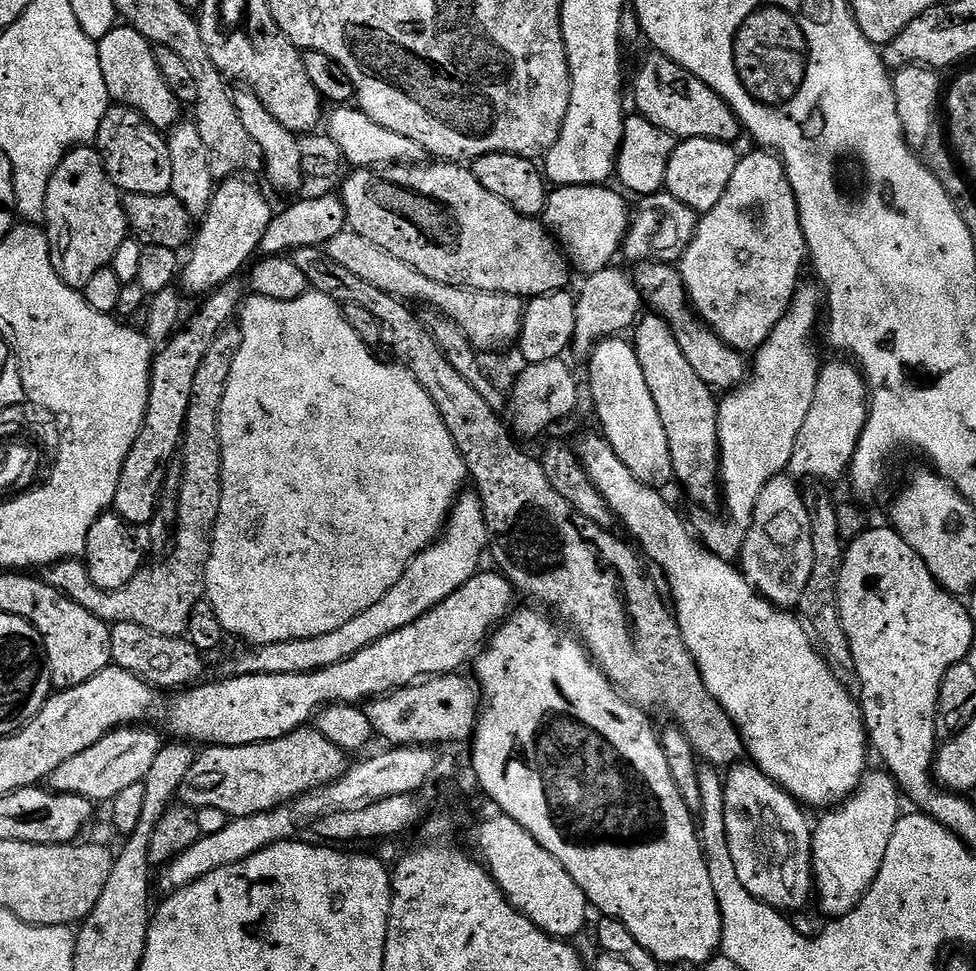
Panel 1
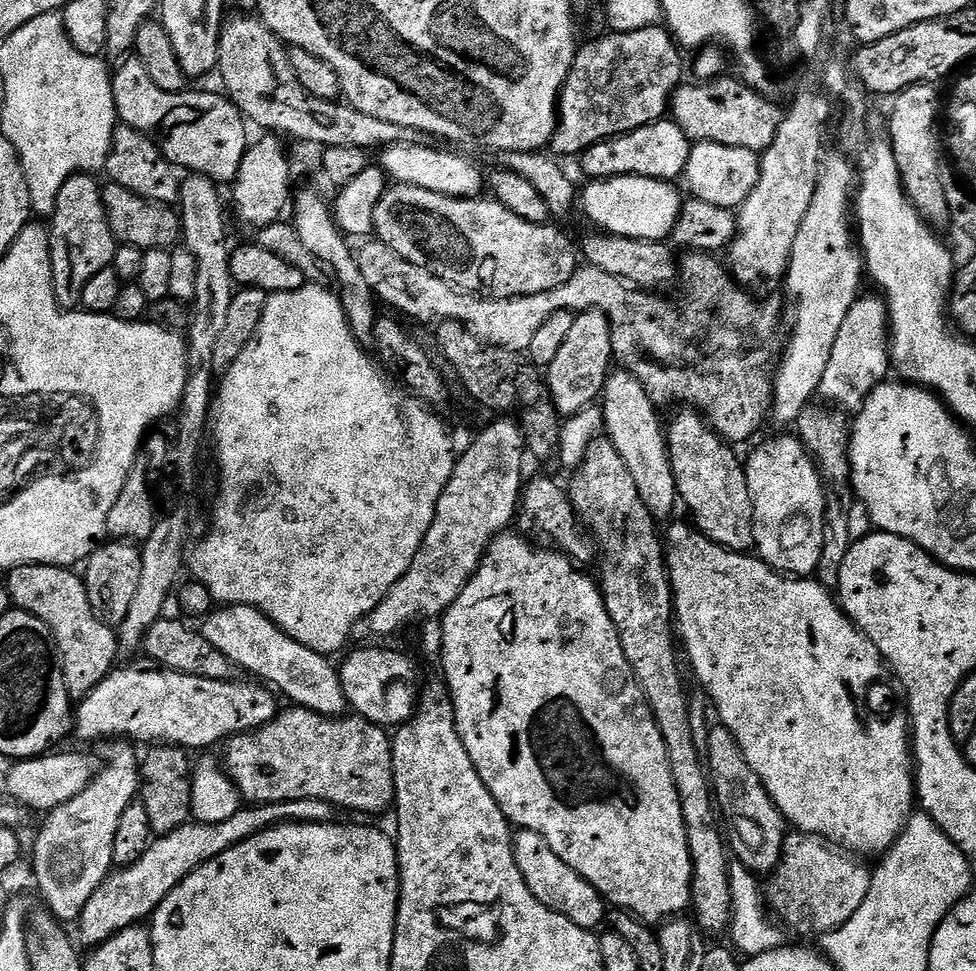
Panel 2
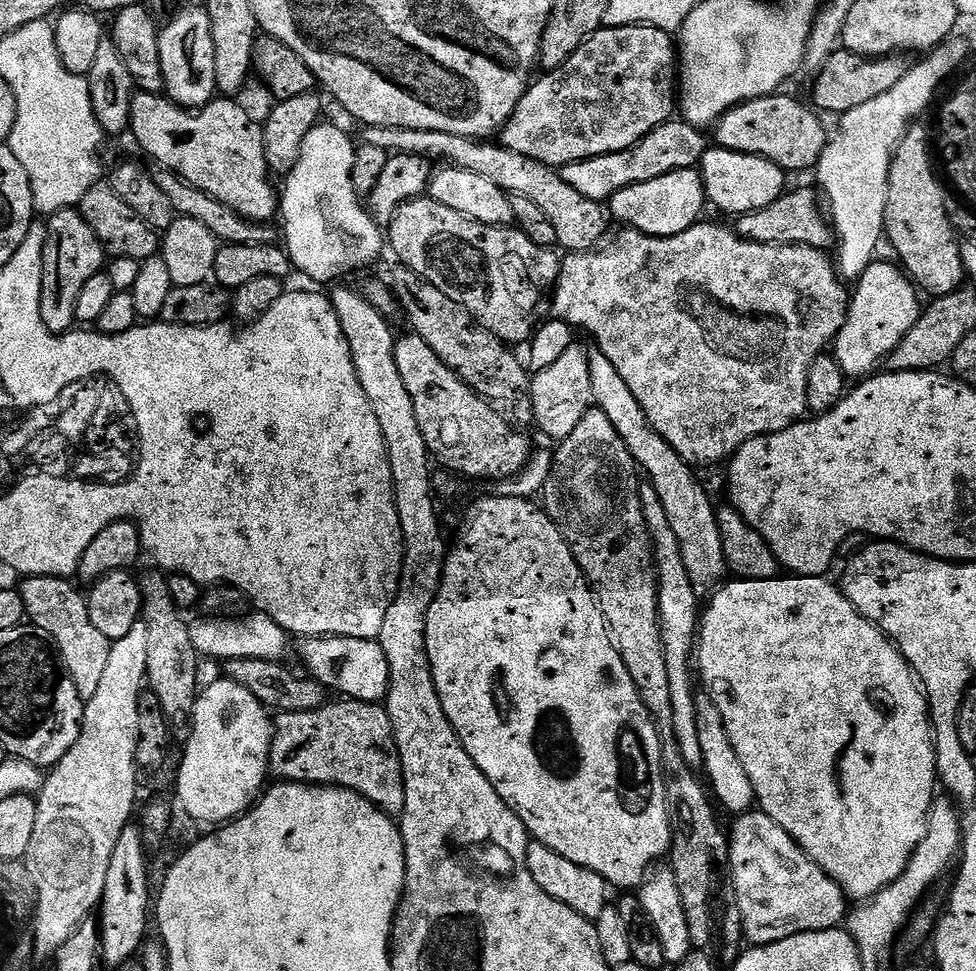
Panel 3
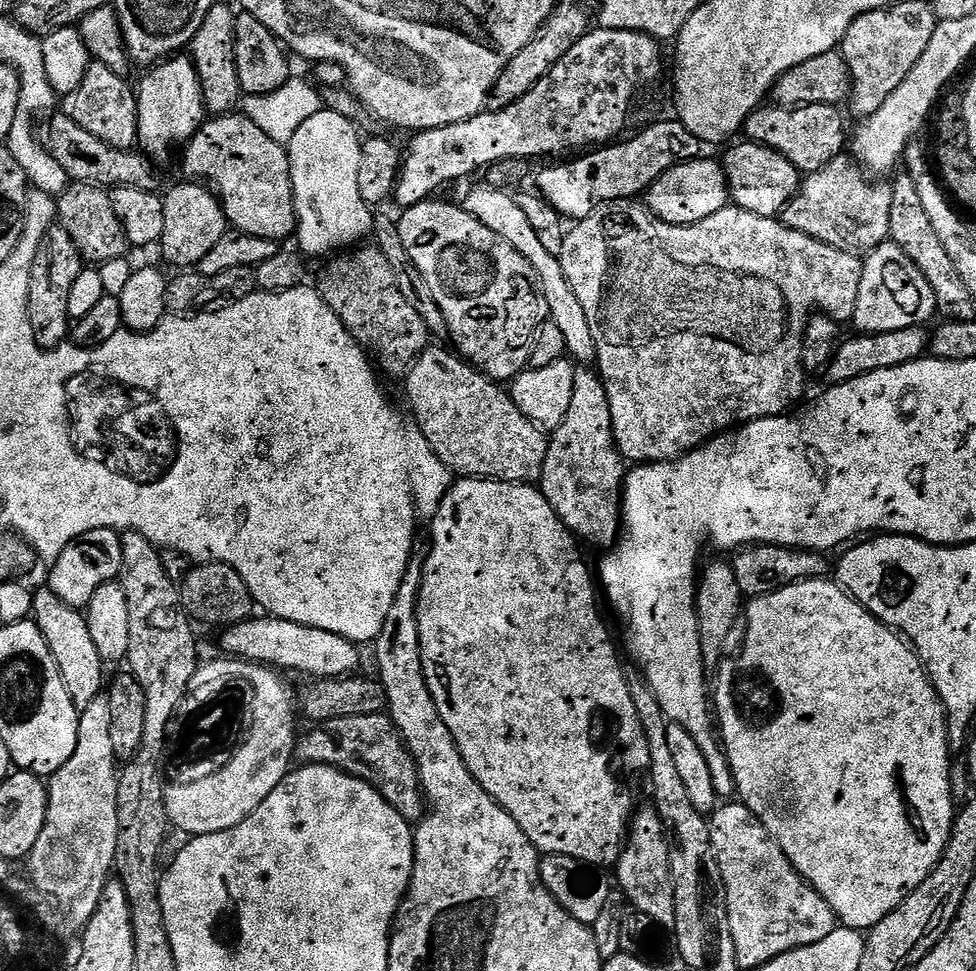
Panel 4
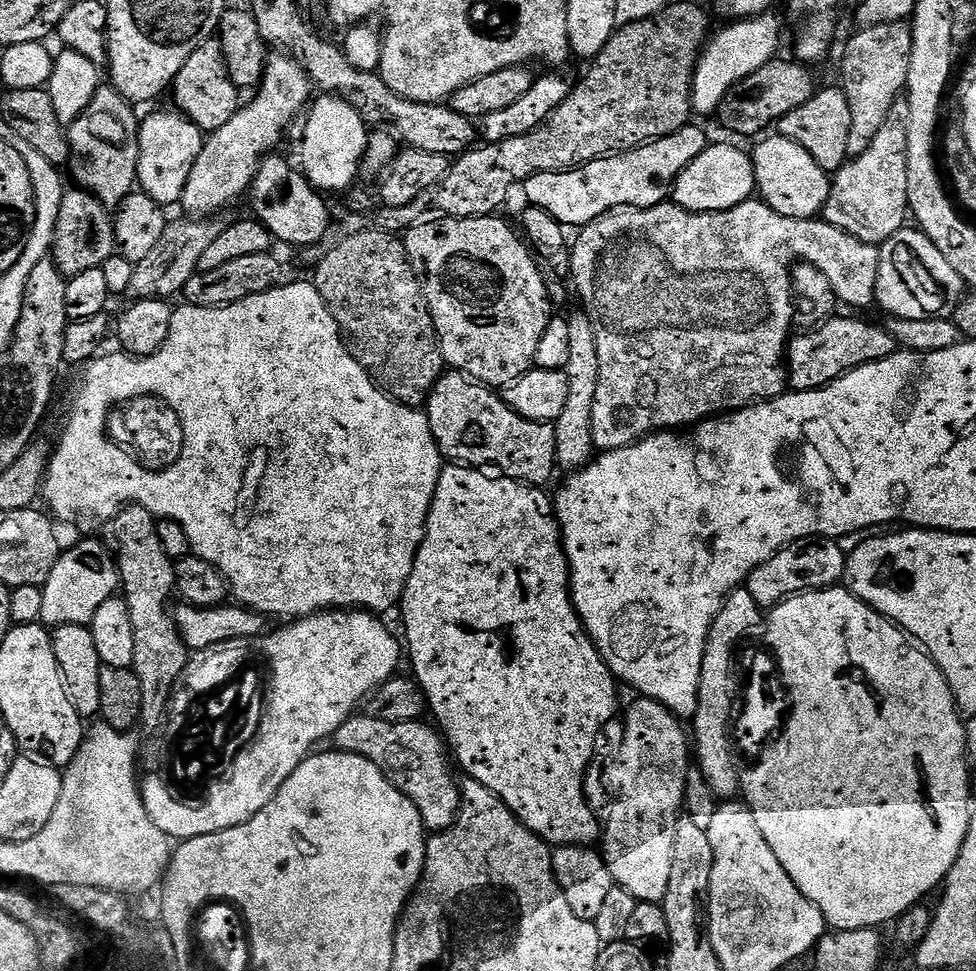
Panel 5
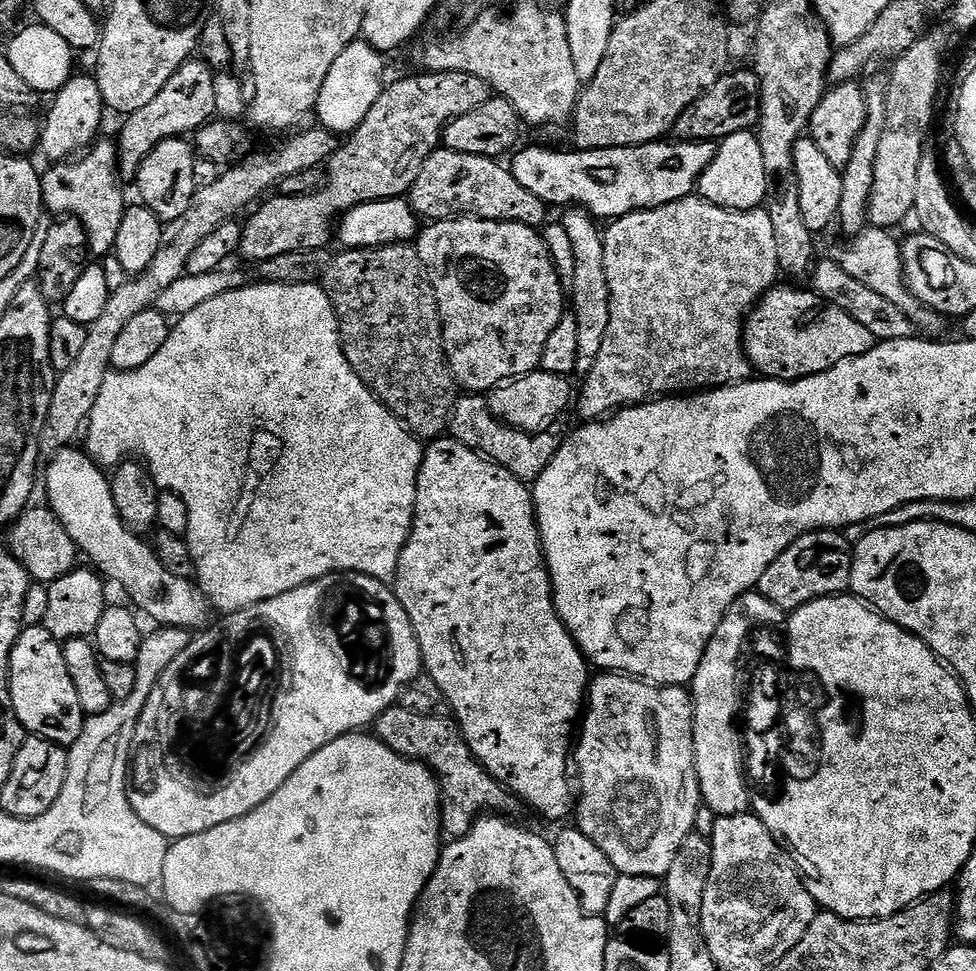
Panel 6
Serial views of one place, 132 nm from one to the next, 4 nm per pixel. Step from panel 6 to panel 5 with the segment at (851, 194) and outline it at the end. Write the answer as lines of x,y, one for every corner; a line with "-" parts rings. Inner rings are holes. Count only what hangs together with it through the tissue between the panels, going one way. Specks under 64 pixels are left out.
907,23
872,24
856,31
860,32
854,33
844,48
839,80
846,102
850,102
850,135
846,146
849,157
866,154
878,130
886,126
886,118
907,89
912,50
912,30

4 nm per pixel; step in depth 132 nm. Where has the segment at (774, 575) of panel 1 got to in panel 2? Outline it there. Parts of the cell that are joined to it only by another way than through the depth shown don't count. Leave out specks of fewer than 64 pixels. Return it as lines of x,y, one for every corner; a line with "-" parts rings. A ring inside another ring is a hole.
795,435
780,436
761,448
752,452
752,457
746,460
746,471
748,474
748,489
754,506
754,522
756,523
756,544
784,544
784,574
793,578
808,578
815,573
818,562
822,558
822,546
824,545
824,485
820,479
820,470
816,467
816,461
812,459
812,453
800,443

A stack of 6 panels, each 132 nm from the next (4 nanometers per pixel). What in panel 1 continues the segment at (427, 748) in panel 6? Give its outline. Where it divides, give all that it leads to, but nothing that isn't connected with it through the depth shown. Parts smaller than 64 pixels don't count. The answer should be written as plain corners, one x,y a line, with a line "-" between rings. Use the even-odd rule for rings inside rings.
314,726
299,728
297,732
286,734
277,740
251,744
250,746
208,746
195,757
189,773
180,786
178,800
181,805
194,809
213,808
222,810
229,818
253,816
268,812
312,792
315,788
325,788
339,780
350,767
349,757
344,749
331,744

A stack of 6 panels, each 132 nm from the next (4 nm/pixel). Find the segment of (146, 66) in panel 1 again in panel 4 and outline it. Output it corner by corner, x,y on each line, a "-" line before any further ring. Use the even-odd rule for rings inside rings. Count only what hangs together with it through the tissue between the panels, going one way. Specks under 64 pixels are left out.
220,114
209,119
203,128
199,128
188,141
184,152
185,177
197,181
207,181
218,193
223,204
228,223
235,231
254,234
254,238
266,238
284,242
296,231
296,203
292,197
292,179
288,150
279,144
244,114

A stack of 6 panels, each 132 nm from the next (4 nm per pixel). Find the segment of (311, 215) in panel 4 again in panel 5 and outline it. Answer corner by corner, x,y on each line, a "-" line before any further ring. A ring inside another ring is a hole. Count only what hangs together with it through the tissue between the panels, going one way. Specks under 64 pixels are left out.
324,94
319,98
321,100
316,100
306,112
308,121
304,124
304,141
300,144
298,164
313,188
324,194
344,194
357,183
356,175
361,175
370,128
358,110
354,110
354,106
350,106
342,97

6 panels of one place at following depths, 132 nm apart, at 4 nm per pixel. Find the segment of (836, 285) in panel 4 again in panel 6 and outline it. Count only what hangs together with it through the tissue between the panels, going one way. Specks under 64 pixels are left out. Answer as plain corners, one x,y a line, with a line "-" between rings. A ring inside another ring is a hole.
693,194
684,200
678,202
670,202
661,208
646,208
632,212
628,216
622,216
619,220
611,221
603,229
604,237
604,254
606,256
606,286
610,286
610,326
606,330
606,338
602,338
602,351
598,354
598,358
594,362
594,366
583,377
584,385
578,388
578,403
575,405
576,412
584,422
595,422
601,418
607,417
609,414
627,408
633,404
642,404
653,398
663,398
673,394
695,394
710,388
721,388
727,384
740,384
744,380
749,379
753,375
754,369
748,361
748,355
744,352
744,325
747,321
749,312
763,300
764,296
777,283
776,276
781,275
780,263
778,262
778,250
774,246
774,226
770,222
767,211
763,207
752,208
749,212
734,212
731,208
719,208
714,206
709,200
701,200
699,195
-
871,226
863,228
858,235
844,242
848,244
841,246
840,253
835,253
834,259
840,263
842,270
846,270
846,274
852,274
854,278
858,278
858,282
866,282
866,286
870,286
874,294
882,294
882,298
894,302
898,310
906,310
906,314
916,323
917,329
925,337
939,337
941,335
939,332
946,324
945,317
932,308
927,308
925,304
921,304
916,299
916,295
908,289
908,284
904,281
904,263
900,253
901,241
895,240
892,235
893,233
886,228

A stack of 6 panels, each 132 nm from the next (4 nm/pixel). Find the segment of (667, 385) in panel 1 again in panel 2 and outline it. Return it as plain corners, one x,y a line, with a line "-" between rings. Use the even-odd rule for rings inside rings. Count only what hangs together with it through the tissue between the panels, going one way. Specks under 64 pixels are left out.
680,410
676,421
667,425
666,439
676,491
683,507
685,504
692,511
695,527
718,546
729,548
731,552
751,553
757,537
754,506
748,489
748,474
742,460
736,457
737,449
723,440
695,410

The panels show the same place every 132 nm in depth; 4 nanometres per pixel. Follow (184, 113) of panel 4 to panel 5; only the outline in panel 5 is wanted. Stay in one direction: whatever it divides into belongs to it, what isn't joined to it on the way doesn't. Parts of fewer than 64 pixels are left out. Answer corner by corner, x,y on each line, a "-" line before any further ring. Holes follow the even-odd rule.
175,111
156,112
148,117
145,115
140,122
140,157
136,171
139,191
162,206
179,205
190,170
202,151
205,139
206,133
197,124

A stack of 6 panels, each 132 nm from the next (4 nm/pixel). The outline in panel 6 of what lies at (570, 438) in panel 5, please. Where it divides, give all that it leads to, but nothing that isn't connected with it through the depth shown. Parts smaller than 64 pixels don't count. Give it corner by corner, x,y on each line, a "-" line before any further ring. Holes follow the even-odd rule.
569,207
562,223
574,249
574,286
570,290
570,314
578,322
576,372
587,374
602,351
602,338
610,326
610,286
606,286
604,237
599,223
583,208

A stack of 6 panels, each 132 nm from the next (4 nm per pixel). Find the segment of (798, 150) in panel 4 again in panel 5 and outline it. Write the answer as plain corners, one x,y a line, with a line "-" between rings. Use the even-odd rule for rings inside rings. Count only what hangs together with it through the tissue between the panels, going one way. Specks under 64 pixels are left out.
821,87
816,95
798,106
798,110
790,110
790,114
778,122
779,135
798,142
798,146
802,146
802,150
829,174
835,174
849,159
846,146
850,135
850,102
846,102
843,87
835,87

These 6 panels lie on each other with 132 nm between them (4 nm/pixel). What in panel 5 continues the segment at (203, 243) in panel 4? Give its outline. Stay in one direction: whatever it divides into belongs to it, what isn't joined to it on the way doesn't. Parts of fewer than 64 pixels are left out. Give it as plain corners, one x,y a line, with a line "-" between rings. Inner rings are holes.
280,52
271,53
253,102
241,107
221,129
207,135
202,151
198,154
193,169
190,170
189,181
186,182
186,188
183,190
183,198
180,199
180,208
185,211
183,213
191,219
207,219
220,213
218,211
243,193
245,195
251,189
262,160
277,149
275,147
281,142
285,128
295,120
300,111
300,115
305,111
311,101
312,92
314,93
312,80
295,59

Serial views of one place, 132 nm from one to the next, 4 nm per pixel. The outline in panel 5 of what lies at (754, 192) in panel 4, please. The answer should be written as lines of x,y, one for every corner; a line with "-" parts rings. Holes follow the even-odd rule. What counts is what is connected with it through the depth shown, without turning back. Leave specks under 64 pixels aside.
779,134
772,135
764,138
769,140
761,139
756,152
751,153
759,199
768,204
770,210
786,218
817,219
830,198
832,181
829,173
824,172
822,166
818,166
818,162
814,162
814,158
810,158
802,146
798,146
798,142

